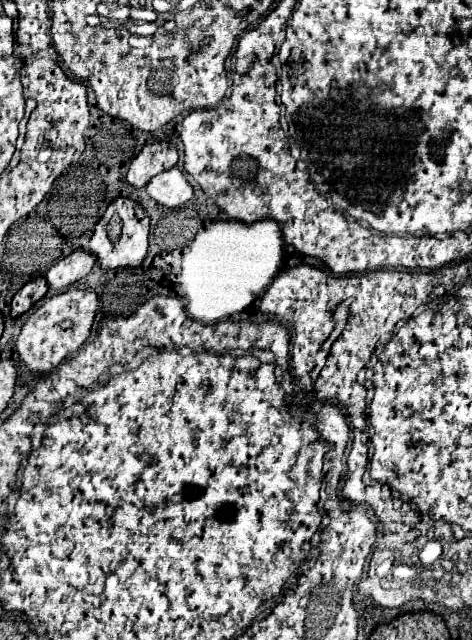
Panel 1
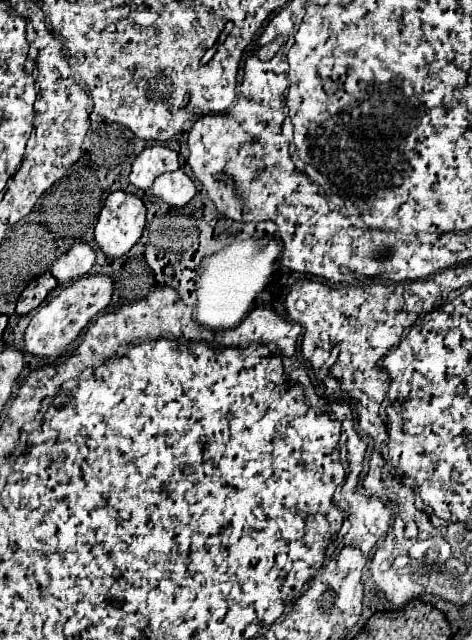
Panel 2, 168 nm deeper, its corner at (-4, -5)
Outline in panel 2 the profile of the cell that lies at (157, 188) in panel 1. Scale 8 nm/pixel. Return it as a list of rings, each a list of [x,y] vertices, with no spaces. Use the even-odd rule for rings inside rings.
[[[176,170],[160,174],[152,184],[152,192],[158,198],[162,198],[166,204],[182,208],[196,194],[196,186],[184,170]]]

